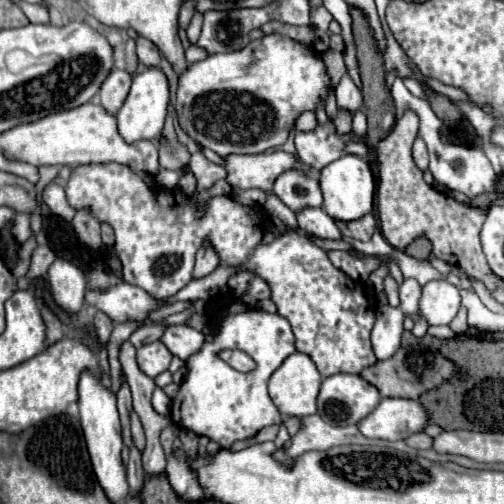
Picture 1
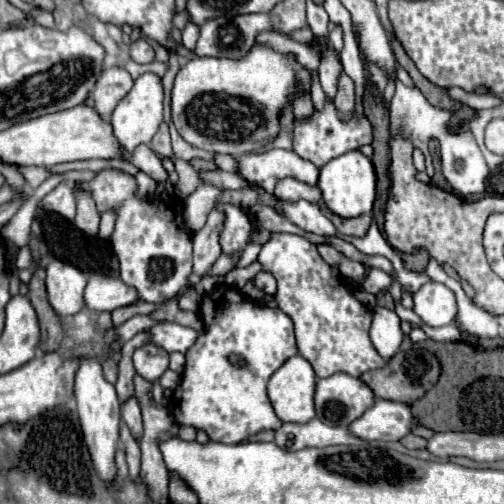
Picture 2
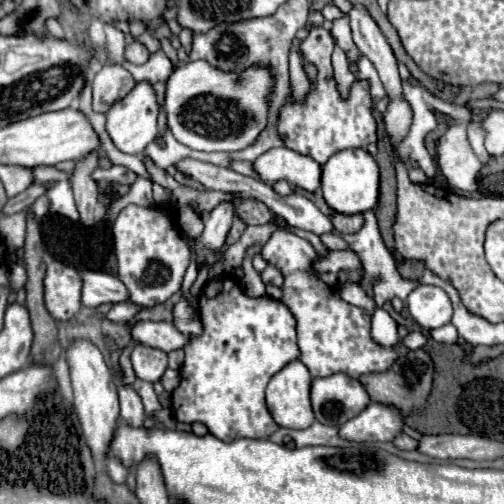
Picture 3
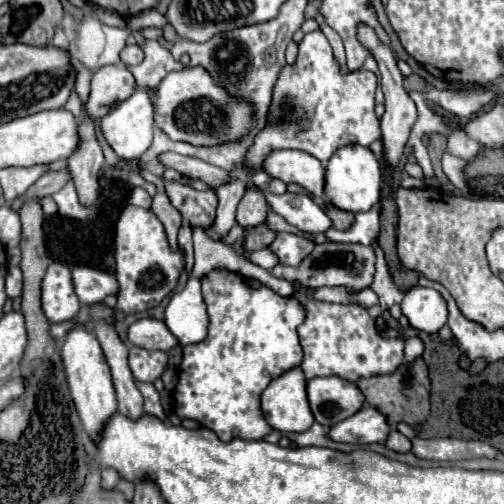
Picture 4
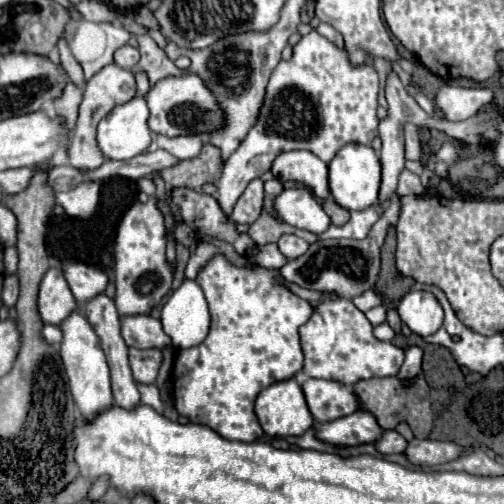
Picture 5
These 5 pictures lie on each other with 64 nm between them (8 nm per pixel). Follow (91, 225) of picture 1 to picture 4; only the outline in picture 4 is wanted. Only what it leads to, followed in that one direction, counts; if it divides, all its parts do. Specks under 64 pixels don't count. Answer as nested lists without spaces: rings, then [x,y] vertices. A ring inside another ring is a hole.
[[[86,120],[80,126],[80,138],[82,144],[80,148],[70,156],[68,160],[68,170],[72,174],[72,182],[76,186],[80,204],[92,206],[98,200],[100,194],[100,184],[98,184],[98,170],[104,164],[104,154],[100,144],[96,142],[94,136],[94,126]]]

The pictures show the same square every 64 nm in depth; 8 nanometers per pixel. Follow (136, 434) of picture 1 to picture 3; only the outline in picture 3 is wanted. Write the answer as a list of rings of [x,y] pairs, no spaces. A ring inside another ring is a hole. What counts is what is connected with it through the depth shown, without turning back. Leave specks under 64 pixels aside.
[[[118,386],[118,396],[122,420],[132,428],[140,428],[144,422],[144,406],[140,396],[134,392],[132,386]]]

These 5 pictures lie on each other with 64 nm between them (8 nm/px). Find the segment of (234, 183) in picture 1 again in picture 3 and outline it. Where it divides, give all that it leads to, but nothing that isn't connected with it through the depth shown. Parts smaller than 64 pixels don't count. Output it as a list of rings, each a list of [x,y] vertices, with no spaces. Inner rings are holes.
[[[272,148],[268,152],[264,152],[262,156],[258,156],[252,164],[252,168],[256,170],[256,174],[260,176],[262,182],[266,182],[268,186],[272,186],[274,182],[290,176],[292,172],[292,178],[298,178],[298,170],[300,166],[296,164],[304,164],[302,172],[306,172],[304,178],[308,178],[308,172],[312,172],[312,178],[320,178],[320,164],[316,164],[316,160],[312,160],[310,156],[302,156],[298,152],[292,152],[290,148]],[[286,164],[294,164],[292,170],[290,166]]]

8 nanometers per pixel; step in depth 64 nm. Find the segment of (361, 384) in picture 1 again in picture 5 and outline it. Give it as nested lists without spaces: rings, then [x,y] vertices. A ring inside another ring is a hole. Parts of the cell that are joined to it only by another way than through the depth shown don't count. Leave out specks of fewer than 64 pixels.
[[[308,378],[302,384],[302,390],[316,422],[332,422],[358,410],[356,394],[336,380]]]

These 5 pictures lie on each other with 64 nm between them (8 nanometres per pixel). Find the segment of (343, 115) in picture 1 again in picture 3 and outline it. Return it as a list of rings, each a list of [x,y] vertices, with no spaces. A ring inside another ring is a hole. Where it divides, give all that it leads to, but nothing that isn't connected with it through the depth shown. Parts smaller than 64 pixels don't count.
[[[338,46],[334,48],[334,54],[332,54],[332,66],[334,66],[334,80],[336,80],[336,88],[340,92],[340,98],[346,100],[356,76],[348,70],[346,52],[342,48],[338,48]]]

